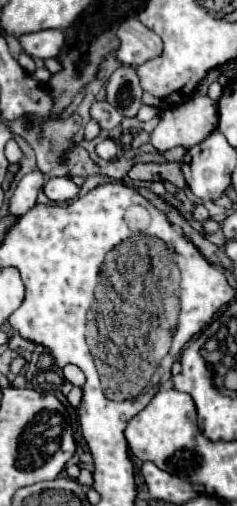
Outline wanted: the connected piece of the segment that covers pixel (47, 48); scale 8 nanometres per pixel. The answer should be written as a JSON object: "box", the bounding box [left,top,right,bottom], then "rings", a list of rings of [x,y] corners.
{"box":[17,29,65,59],"rings":[[[43,29],[43,31],[35,31],[35,33],[25,33],[17,41],[21,43],[21,47],[27,55],[39,57],[39,59],[49,59],[49,57],[59,55],[65,37],[59,29]]]}

